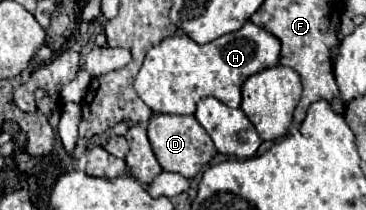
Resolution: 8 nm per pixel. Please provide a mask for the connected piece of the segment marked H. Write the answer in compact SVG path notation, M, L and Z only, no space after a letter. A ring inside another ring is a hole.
M247 21L239 31L227 33L211 43L197 45L187 35L173 35L155 45L135 77L137 95L155 113L193 115L199 99L213 95L227 107L241 105L241 85L247 77L279 63L281 41L263 27Z

